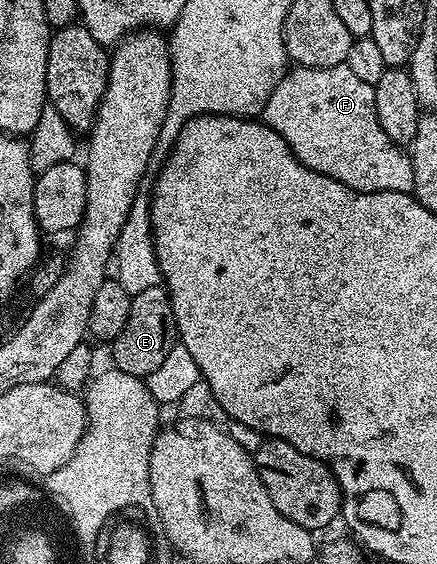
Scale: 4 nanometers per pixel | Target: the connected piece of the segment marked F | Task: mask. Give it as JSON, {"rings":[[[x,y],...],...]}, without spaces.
{"rings":[[[345,63],[336,67],[292,66],[269,93],[261,119],[285,137],[289,149],[306,167],[349,185],[349,189],[365,193],[415,190],[415,164],[410,154],[394,143],[377,121],[374,86],[361,81]]]}

